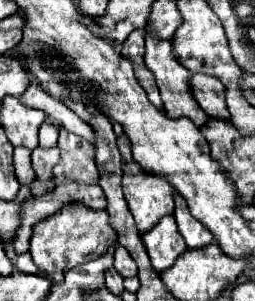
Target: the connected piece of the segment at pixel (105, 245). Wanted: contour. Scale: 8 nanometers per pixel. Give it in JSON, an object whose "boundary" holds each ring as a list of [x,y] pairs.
{"boundary":[[[64,206],[60,212],[34,224],[34,234],[30,240],[30,254],[34,264],[46,274],[54,284],[62,282],[66,268],[90,262],[104,254],[116,242],[116,230],[108,222],[106,210],[90,210],[86,206]]]}

